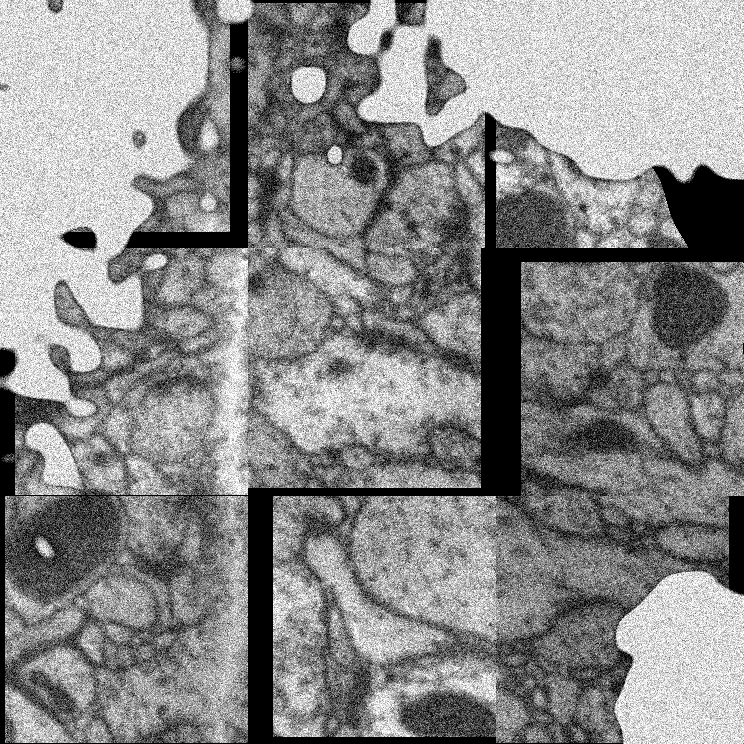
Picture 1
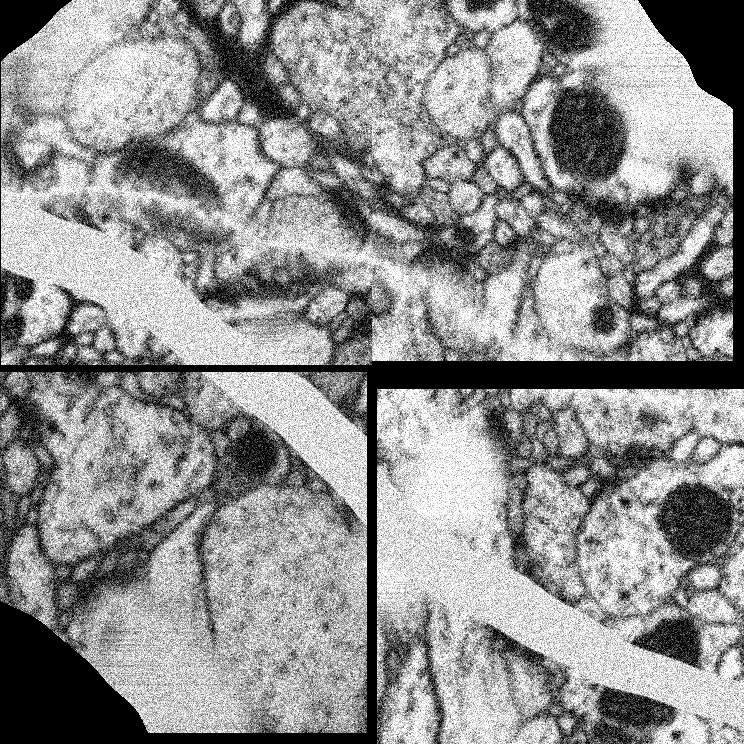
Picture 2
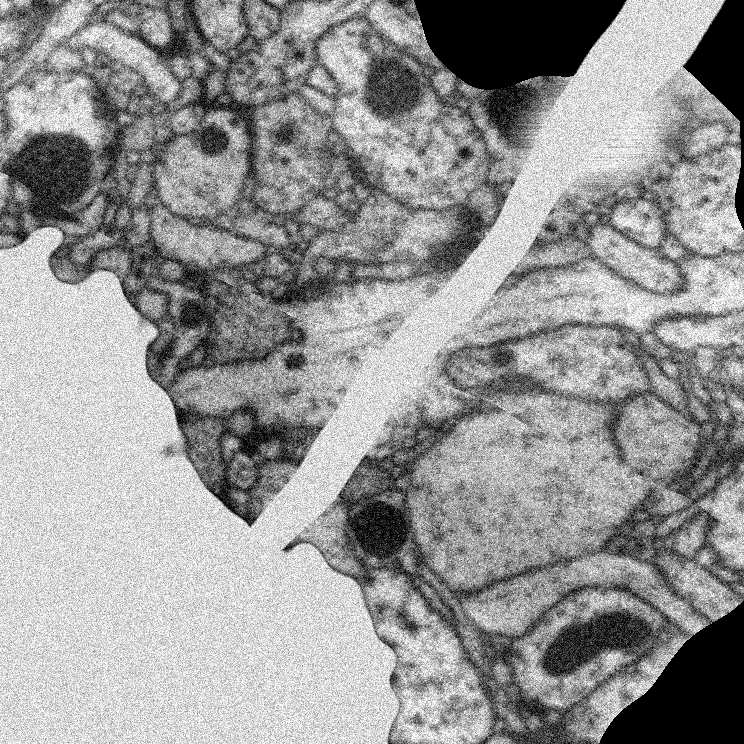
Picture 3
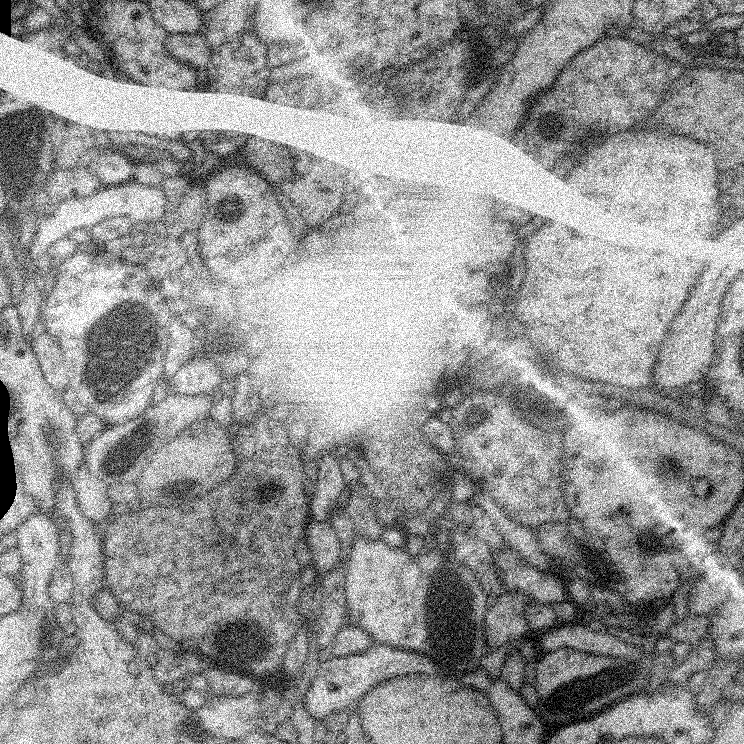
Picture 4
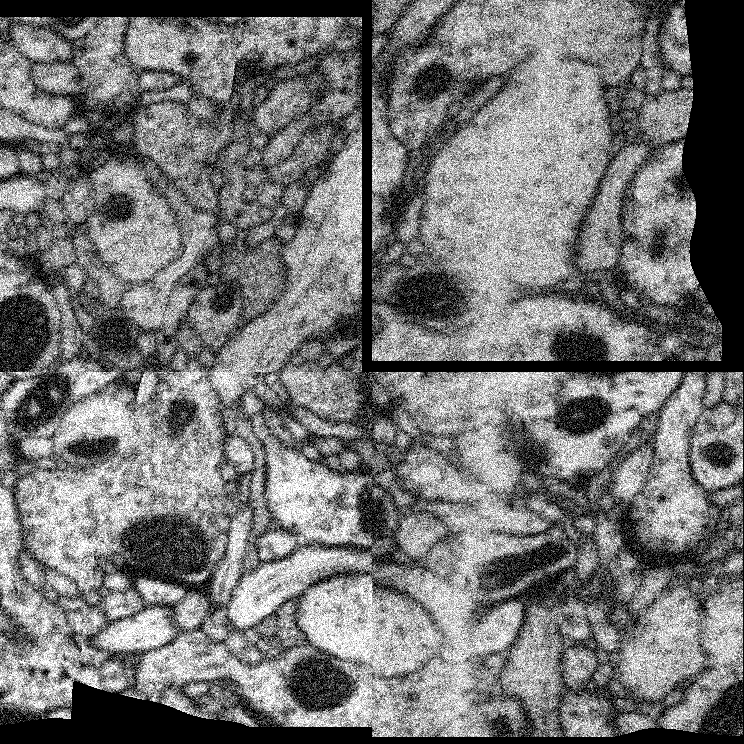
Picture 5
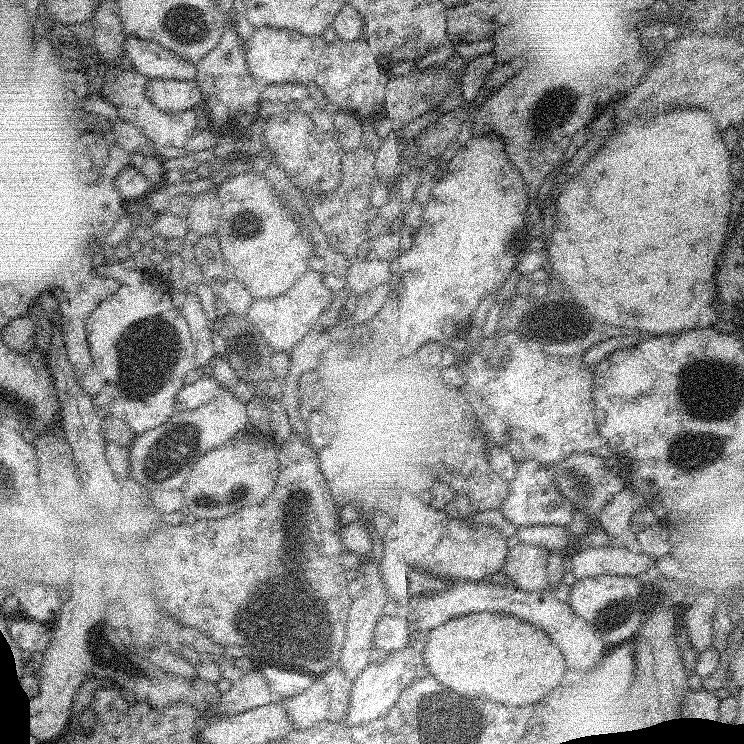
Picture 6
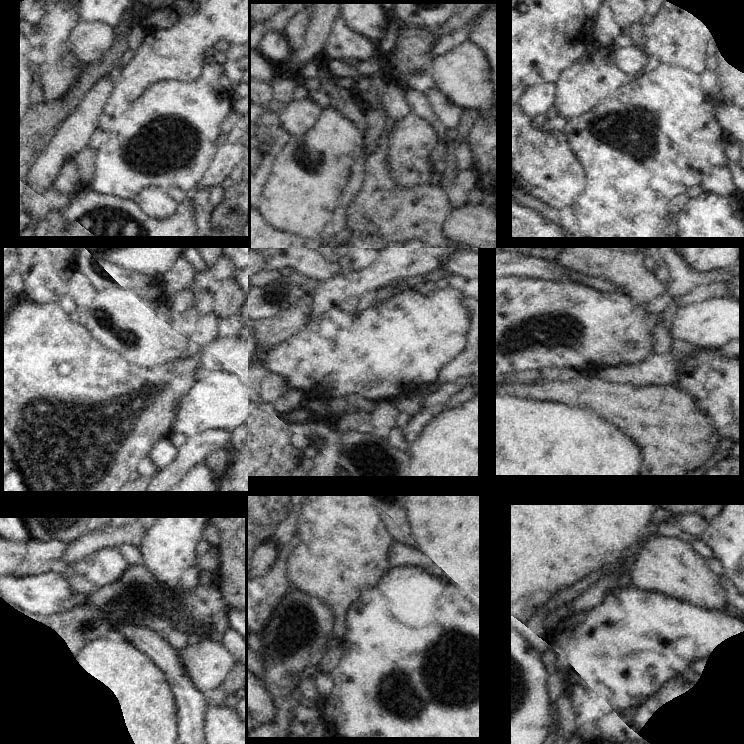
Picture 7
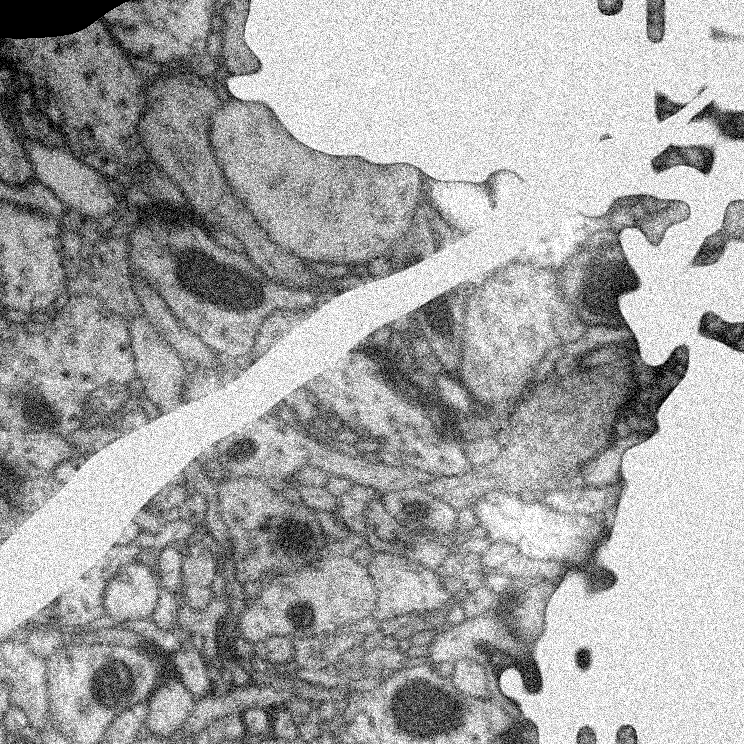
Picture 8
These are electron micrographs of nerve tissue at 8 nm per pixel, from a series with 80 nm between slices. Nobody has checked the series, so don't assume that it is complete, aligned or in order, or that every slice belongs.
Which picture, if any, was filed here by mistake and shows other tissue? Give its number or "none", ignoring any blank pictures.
none

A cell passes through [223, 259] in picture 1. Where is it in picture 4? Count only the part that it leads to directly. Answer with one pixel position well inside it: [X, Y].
[266, 368]

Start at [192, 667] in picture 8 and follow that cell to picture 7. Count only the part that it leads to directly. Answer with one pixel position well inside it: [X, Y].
[343, 43]

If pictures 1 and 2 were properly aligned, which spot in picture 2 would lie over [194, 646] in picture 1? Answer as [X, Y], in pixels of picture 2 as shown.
[119, 409]

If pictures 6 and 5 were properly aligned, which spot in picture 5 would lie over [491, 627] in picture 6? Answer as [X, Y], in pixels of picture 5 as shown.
[371, 590]

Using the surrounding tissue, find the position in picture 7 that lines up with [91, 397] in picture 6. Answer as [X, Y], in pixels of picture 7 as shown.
[97, 128]

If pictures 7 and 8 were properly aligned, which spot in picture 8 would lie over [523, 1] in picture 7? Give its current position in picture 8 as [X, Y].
[60, 612]

